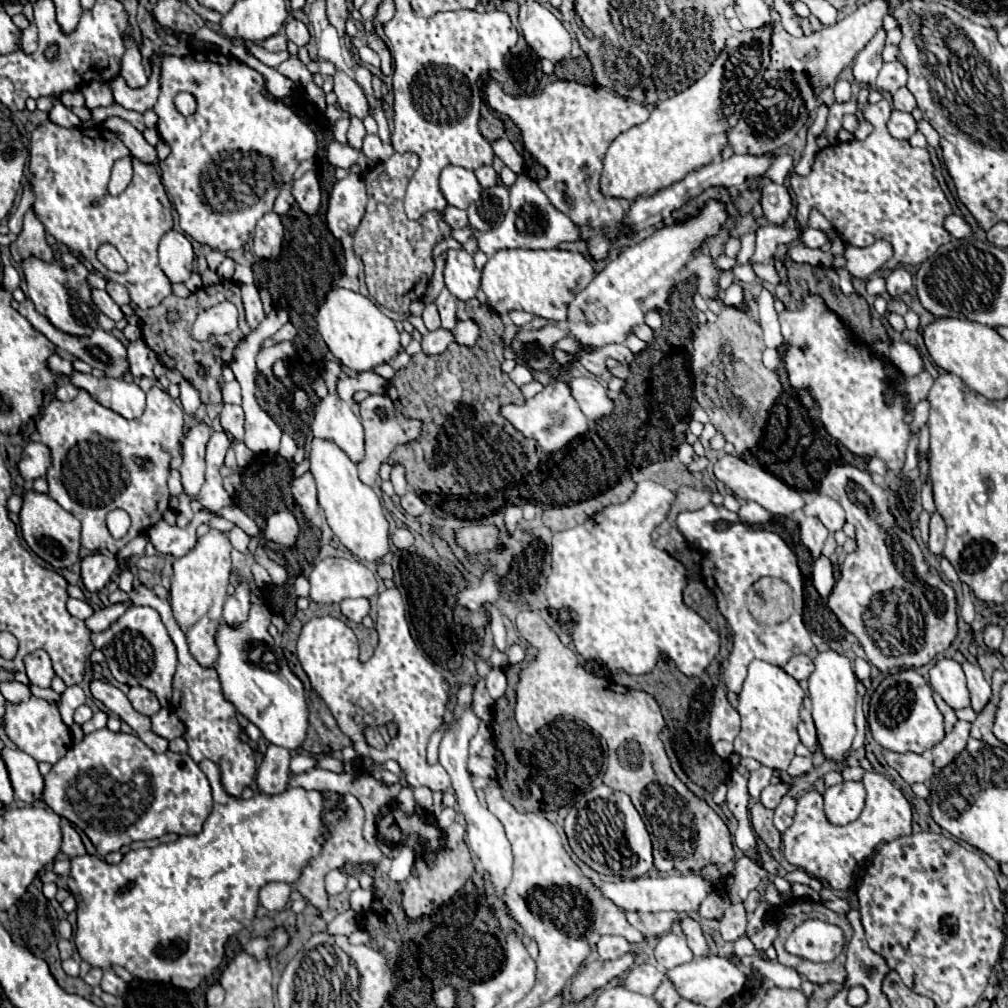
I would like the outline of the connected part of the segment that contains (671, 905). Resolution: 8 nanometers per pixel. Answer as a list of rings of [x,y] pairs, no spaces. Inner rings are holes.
[[[683,874],[683,876],[641,876],[635,880],[621,880],[621,882],[601,882],[597,890],[603,898],[611,900],[621,910],[637,910],[637,912],[659,912],[659,910],[673,910],[673,912],[693,912],[699,908],[699,904],[707,898],[709,882],[701,880],[695,874]]]

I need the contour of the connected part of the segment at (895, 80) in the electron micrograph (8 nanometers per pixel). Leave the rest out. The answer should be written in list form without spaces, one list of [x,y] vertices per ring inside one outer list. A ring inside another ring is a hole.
[[[899,60],[885,62],[877,76],[877,88],[893,94],[905,84],[907,84],[907,68]]]

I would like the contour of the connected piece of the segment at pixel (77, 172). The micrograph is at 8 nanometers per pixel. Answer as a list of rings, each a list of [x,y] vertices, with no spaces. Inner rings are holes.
[[[45,120],[31,134],[29,172],[33,174],[31,182],[37,196],[33,210],[37,210],[37,216],[45,224],[47,232],[57,238],[57,242],[69,246],[71,250],[81,252],[95,266],[95,270],[99,270],[107,280],[127,286],[131,302],[145,310],[151,306],[159,306],[161,300],[171,294],[171,282],[165,278],[163,270],[157,264],[157,244],[161,236],[173,228],[173,208],[162,185],[157,164],[145,164],[137,158],[133,158],[131,184],[117,196],[101,194],[101,192],[107,192],[109,172],[115,160],[123,156],[131,156],[131,152],[115,134],[109,134],[109,130],[105,130],[103,126],[101,128],[63,128],[51,120]],[[101,244],[111,244],[119,250],[119,254],[125,258],[129,266],[125,274],[115,274],[107,268],[97,268],[97,248]]]

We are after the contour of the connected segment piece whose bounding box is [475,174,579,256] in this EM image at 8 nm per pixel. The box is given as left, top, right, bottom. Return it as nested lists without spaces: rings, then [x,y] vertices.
[[[521,174],[517,178],[517,182],[509,188],[509,192],[511,192],[511,206],[509,206],[503,222],[495,230],[489,230],[489,232],[475,230],[479,248],[487,256],[493,256],[497,250],[503,250],[503,248],[539,250],[539,248],[557,248],[561,244],[579,240],[579,226],[575,222],[571,222],[571,218],[567,218],[563,212],[559,212],[549,202],[549,198],[541,192],[541,188],[537,186],[535,180]]]

